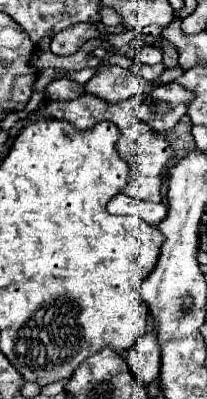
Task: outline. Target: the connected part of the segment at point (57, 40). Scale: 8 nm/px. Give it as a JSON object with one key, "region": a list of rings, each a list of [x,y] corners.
{"region":[[[83,23],[83,25],[71,25],[71,29],[63,29],[63,33],[57,33],[51,39],[51,53],[55,55],[73,55],[75,51],[81,49],[81,45],[89,39],[99,36],[99,31],[93,23]]]}

